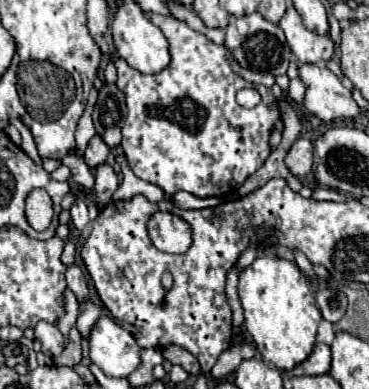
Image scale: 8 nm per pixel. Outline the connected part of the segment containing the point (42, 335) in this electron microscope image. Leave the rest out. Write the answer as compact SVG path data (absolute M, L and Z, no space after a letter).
M40 321L36 327L34 327L34 337L42 343L42 353L50 359L58 357L64 349L64 337L60 333L60 329L54 325L54 323L48 323L48 321Z

